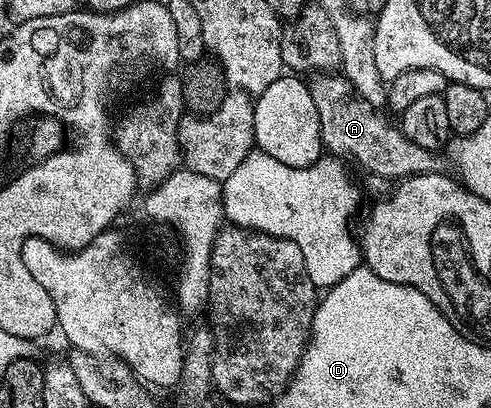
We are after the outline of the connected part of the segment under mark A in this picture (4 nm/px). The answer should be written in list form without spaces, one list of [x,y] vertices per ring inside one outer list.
[[[319,73],[312,79],[315,80],[311,83],[311,103],[315,106],[316,117],[319,118],[319,135],[323,138],[324,145],[331,150],[328,152],[332,156],[344,161],[352,159],[357,166],[367,170],[368,176],[379,175],[388,181],[402,181],[409,175],[428,175],[434,171],[444,170],[442,154],[421,149],[421,145],[413,145],[413,141],[406,139],[398,126],[391,127],[368,99],[362,99],[346,74]]]

